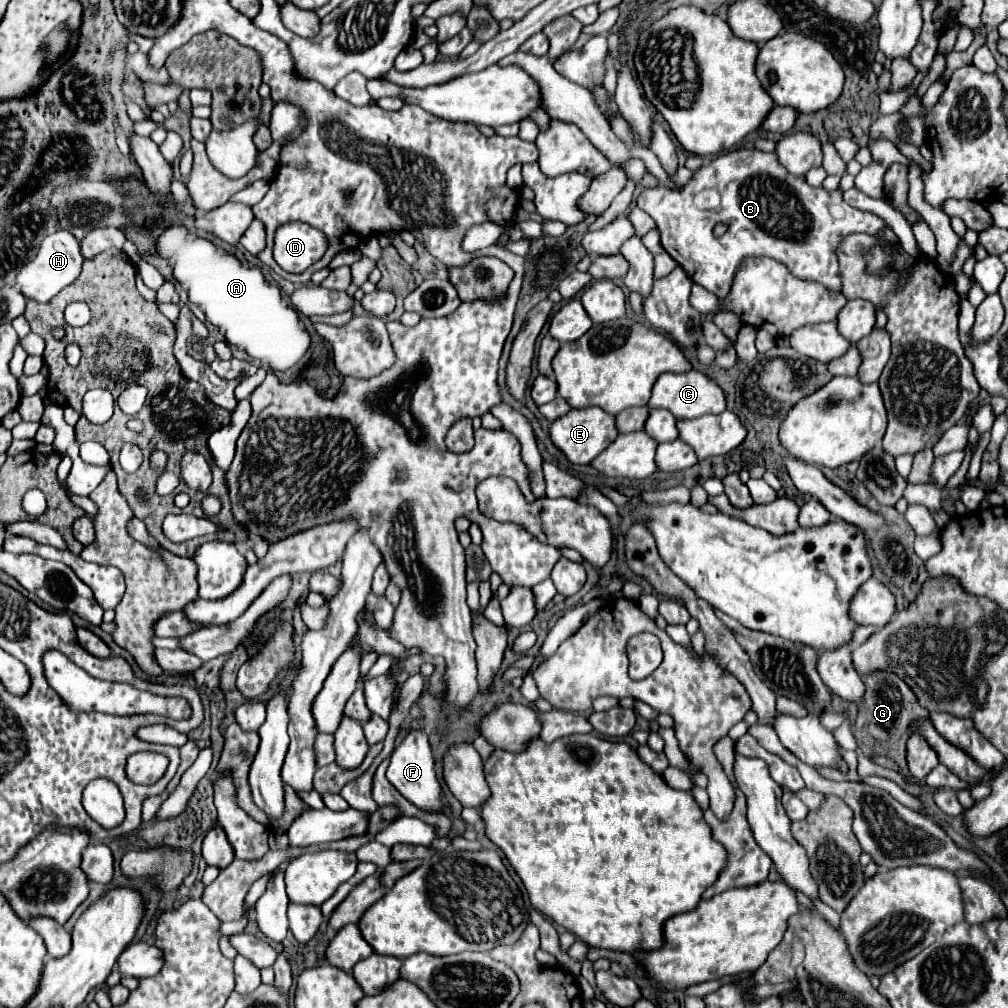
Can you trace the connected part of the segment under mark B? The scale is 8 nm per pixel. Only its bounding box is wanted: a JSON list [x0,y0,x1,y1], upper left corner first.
[636,148,888,298]

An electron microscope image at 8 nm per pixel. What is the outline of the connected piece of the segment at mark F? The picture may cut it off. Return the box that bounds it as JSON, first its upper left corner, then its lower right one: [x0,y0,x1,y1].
[386,730,444,810]

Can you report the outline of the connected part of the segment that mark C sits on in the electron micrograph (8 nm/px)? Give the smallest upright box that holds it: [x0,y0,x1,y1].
[648,370,726,420]

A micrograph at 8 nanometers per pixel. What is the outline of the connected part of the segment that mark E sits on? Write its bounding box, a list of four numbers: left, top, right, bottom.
[550,408,618,464]

